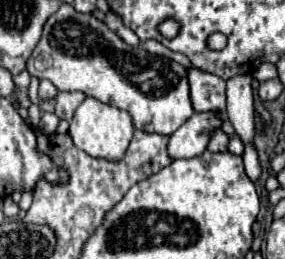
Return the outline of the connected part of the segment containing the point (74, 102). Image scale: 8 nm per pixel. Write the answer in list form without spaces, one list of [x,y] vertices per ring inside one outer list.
[[[60,92],[56,96],[56,116],[60,120],[72,120],[74,110],[86,96],[82,92]]]

